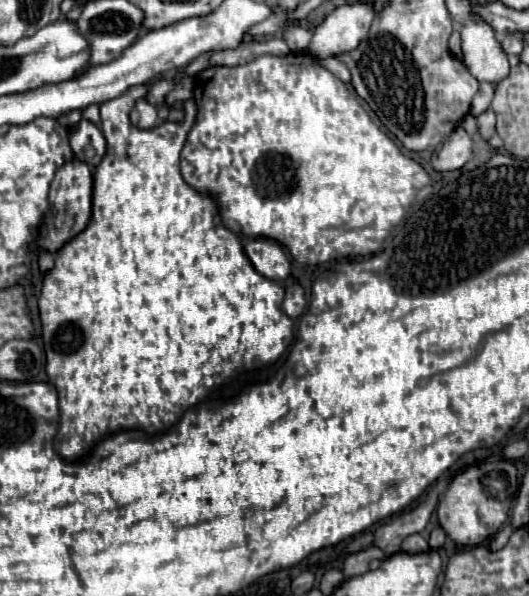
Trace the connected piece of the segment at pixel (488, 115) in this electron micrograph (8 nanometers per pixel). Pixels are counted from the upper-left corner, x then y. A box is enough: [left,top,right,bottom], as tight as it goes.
[477,109,495,141]

